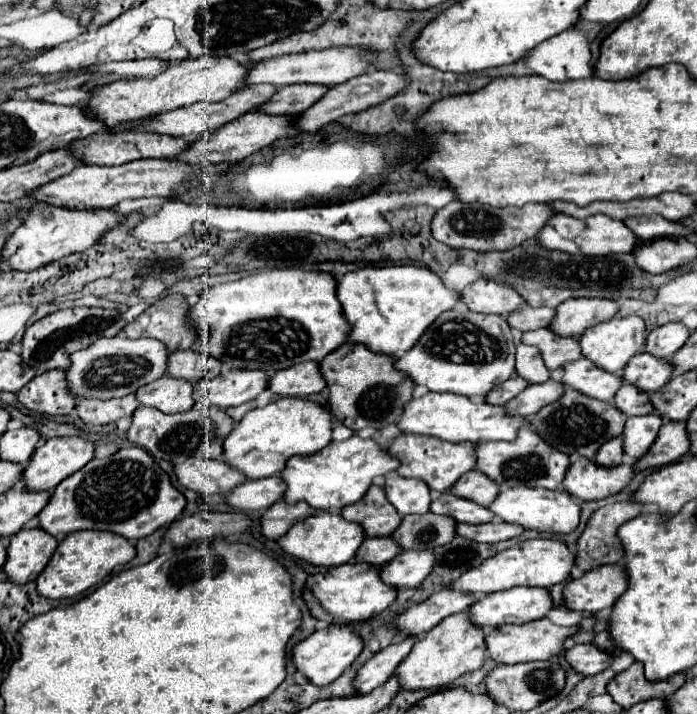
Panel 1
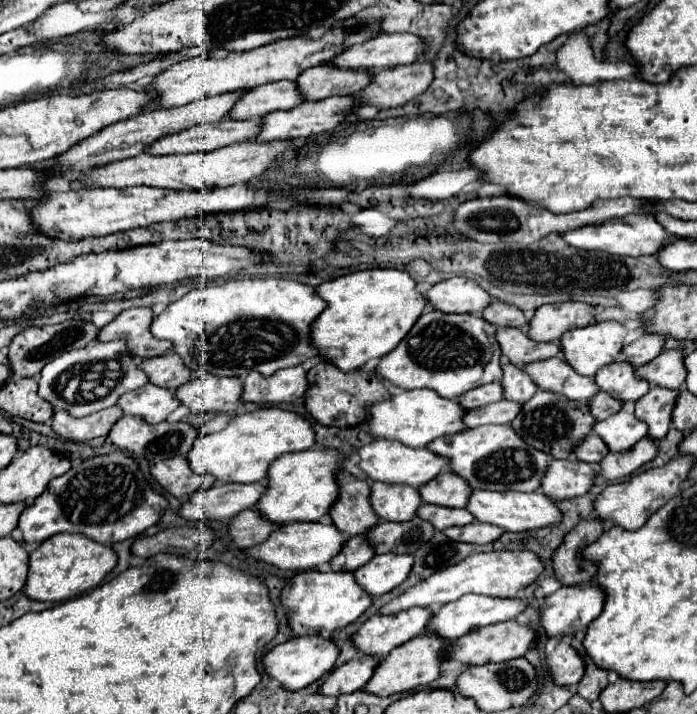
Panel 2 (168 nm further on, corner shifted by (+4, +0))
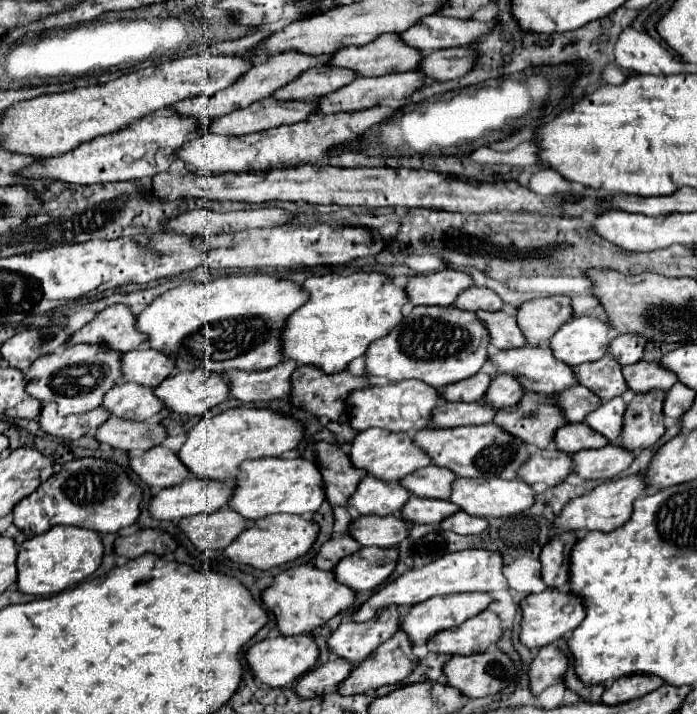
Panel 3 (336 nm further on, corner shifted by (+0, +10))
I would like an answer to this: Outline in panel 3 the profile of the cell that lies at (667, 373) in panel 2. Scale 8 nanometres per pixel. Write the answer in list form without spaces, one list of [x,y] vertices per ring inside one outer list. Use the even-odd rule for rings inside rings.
[[[657,361],[653,363],[633,363],[623,367],[623,377],[633,393],[649,393],[649,391],[667,391],[675,385],[677,377],[663,369]]]

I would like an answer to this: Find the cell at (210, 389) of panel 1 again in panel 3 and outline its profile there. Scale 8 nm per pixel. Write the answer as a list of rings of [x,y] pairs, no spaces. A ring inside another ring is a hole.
[[[203,369],[179,371],[169,375],[157,389],[157,399],[163,407],[183,415],[203,415],[209,407],[223,403],[229,397],[229,383]]]

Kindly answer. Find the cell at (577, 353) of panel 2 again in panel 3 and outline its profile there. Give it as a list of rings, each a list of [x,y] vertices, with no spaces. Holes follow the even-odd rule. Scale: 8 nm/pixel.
[[[577,317],[557,329],[549,341],[549,347],[559,361],[571,367],[587,361],[597,361],[607,353],[609,329],[611,327],[607,321]]]

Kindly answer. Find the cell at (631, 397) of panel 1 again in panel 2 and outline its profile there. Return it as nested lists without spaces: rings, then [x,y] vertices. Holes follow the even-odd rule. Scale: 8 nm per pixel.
[[[599,391],[591,401],[589,401],[589,407],[593,411],[593,417],[597,421],[601,419],[607,419],[609,415],[615,415],[617,411],[623,409],[625,403],[621,403],[621,399],[613,399],[613,395],[605,393],[605,391]]]

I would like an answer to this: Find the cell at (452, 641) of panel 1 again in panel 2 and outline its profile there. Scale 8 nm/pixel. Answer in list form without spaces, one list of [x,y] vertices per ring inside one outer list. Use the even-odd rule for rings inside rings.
[[[417,635],[417,639],[411,639],[409,643],[403,643],[401,647],[393,649],[377,667],[375,675],[365,685],[365,691],[387,697],[395,693],[413,691],[417,687],[425,687],[433,683],[441,675],[441,655],[445,653],[445,647],[451,647],[453,641],[449,639],[437,639],[437,635]]]

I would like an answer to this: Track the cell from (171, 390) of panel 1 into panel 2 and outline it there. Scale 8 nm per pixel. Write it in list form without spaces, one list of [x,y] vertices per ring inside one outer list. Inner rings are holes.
[[[147,383],[145,387],[137,391],[125,393],[117,405],[123,409],[125,415],[139,415],[149,423],[161,423],[165,421],[181,403],[177,403],[173,391],[161,389],[153,383]]]

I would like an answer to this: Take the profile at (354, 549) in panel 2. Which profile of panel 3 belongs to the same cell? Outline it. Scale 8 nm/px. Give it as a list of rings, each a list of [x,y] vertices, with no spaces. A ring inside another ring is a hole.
[[[349,535],[339,537],[339,539],[329,539],[327,543],[323,543],[323,545],[319,547],[313,563],[315,563],[317,569],[331,571],[333,565],[337,565],[339,559],[355,553],[359,547],[361,547],[361,545],[359,545],[353,537],[349,537]]]

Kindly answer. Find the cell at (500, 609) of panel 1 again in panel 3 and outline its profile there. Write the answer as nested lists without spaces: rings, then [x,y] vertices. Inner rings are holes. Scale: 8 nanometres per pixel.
[[[453,593],[449,597],[431,597],[429,601],[423,601],[421,605],[413,605],[411,609],[407,609],[407,613],[401,617],[401,631],[407,633],[411,645],[423,645],[441,629],[461,625],[465,619],[475,617],[477,613],[487,609],[489,603],[491,597],[487,593]]]

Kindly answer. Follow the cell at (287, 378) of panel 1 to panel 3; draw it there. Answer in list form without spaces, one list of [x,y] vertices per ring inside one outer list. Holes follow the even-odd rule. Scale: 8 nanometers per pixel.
[[[287,359],[281,361],[281,365],[275,365],[273,369],[229,371],[229,373],[221,373],[221,377],[225,377],[231,385],[231,397],[243,403],[273,401],[273,399],[289,397],[289,383],[295,367],[297,363]]]

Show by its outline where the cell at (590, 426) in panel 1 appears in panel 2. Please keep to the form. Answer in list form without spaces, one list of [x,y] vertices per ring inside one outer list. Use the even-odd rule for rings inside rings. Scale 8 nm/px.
[[[537,391],[529,401],[523,403],[521,413],[513,419],[513,429],[525,443],[531,447],[549,453],[553,459],[569,459],[573,455],[573,447],[585,439],[593,429],[593,415],[589,411],[589,403],[565,399],[565,395],[553,395],[551,391]]]

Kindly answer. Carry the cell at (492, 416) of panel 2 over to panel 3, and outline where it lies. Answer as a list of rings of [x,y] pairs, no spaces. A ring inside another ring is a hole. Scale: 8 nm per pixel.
[[[441,401],[437,409],[433,409],[433,425],[439,429],[449,429],[449,427],[461,427],[461,425],[483,425],[493,421],[495,411],[481,401],[475,403],[451,403],[451,401]]]

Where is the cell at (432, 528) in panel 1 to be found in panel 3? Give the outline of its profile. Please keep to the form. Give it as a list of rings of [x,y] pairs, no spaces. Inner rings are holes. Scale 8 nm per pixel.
[[[363,515],[349,523],[347,531],[359,545],[375,545],[375,547],[395,547],[409,535],[409,525],[397,517],[373,517]]]

